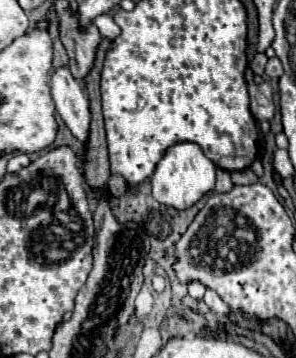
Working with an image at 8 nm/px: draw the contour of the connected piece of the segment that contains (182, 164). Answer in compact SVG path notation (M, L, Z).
M179 142L165 150L163 158L157 162L155 172L151 176L153 198L165 206L173 206L177 210L185 210L193 206L201 196L215 188L215 164L203 154L199 144Z

